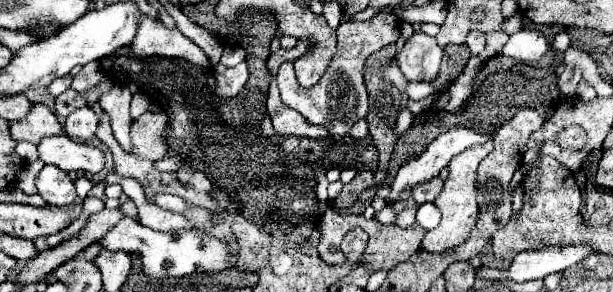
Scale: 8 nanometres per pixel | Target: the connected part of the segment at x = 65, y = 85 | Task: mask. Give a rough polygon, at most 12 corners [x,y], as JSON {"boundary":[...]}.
{"boundary":[[65,75],[47,87],[57,97],[71,87],[71,75]]}

